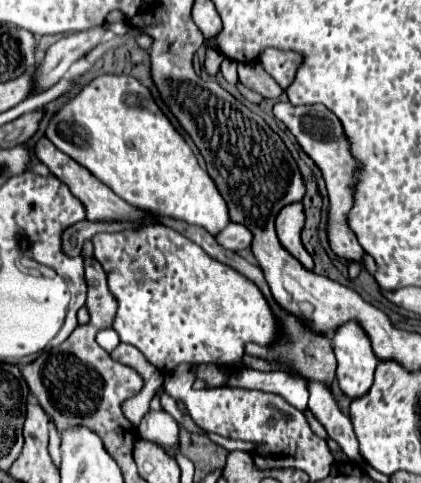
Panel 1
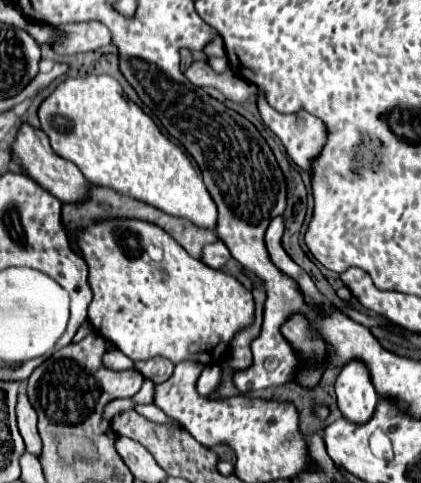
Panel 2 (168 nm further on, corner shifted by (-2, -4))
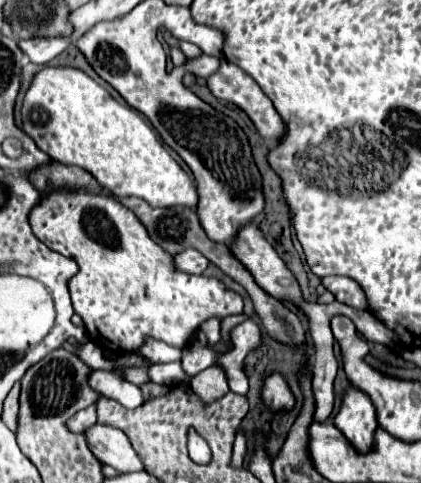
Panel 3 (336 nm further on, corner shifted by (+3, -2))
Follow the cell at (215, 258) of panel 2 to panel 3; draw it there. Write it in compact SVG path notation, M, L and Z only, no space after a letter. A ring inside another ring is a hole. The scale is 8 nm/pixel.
M187 248L187 250L179 252L179 254L175 254L173 262L175 262L175 270L185 272L185 274L203 274L203 270L209 264L209 260L201 252L197 252L193 248Z

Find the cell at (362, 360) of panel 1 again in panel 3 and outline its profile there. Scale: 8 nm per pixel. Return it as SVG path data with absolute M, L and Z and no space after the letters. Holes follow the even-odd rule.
M349 388L345 392L343 404L333 420L333 424L349 438L359 454L367 454L375 446L375 430L377 430L377 414L375 406L361 394L359 390Z

